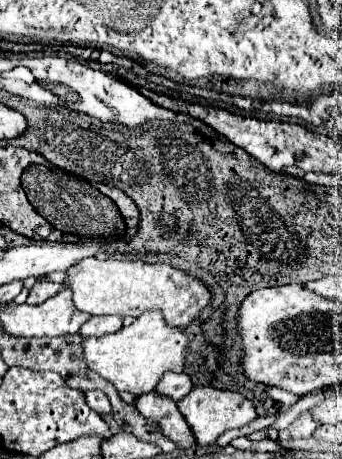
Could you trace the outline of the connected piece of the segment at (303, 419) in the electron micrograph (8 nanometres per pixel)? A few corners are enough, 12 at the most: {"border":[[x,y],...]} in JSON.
{"border":[[303,413],[279,441],[309,437],[317,423]]}

